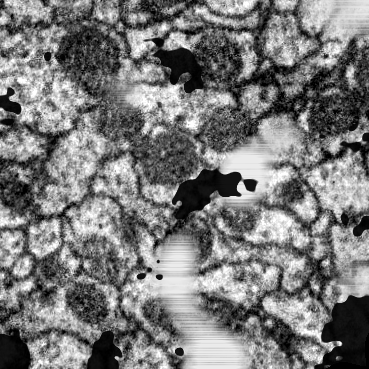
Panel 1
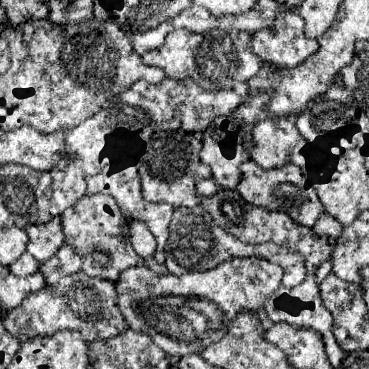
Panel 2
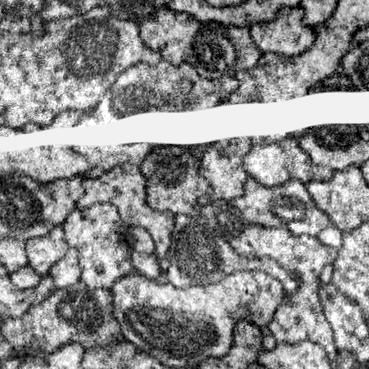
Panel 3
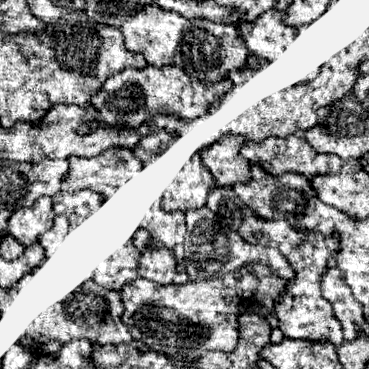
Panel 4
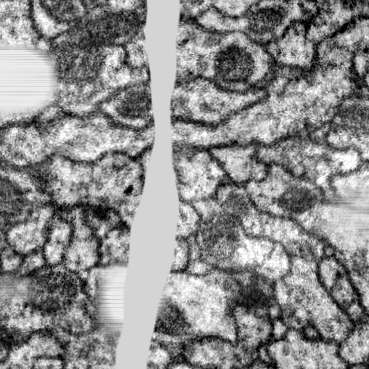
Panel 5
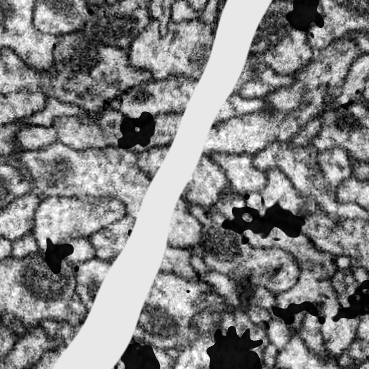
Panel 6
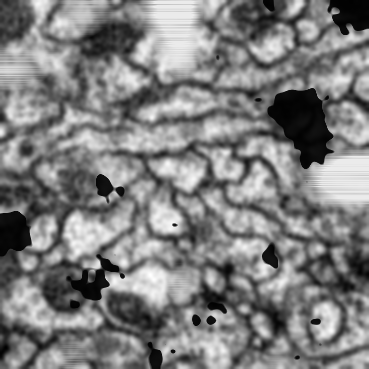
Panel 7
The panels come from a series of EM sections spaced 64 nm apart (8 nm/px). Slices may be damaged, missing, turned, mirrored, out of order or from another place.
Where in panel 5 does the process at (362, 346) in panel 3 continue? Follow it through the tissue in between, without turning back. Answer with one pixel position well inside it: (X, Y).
(334, 279)

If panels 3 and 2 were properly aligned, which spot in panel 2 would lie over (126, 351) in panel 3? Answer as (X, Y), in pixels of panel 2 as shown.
(126, 339)

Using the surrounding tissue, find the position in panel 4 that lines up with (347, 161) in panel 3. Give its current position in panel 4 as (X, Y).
(350, 152)

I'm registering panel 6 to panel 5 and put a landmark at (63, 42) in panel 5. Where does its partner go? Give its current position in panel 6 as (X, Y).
(64, 37)

